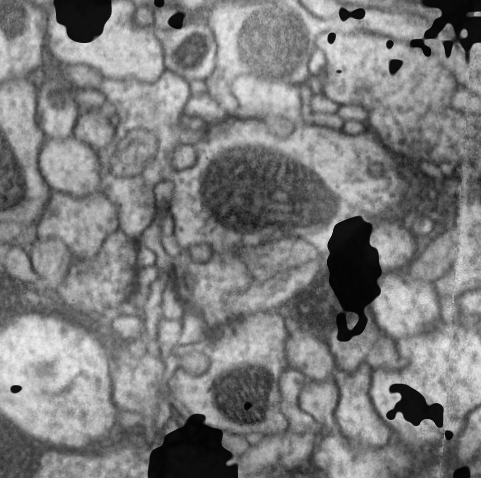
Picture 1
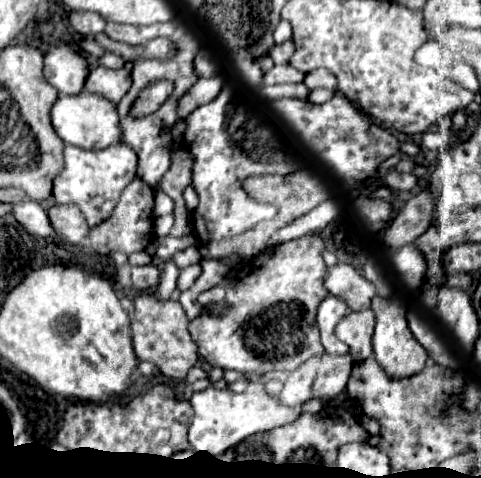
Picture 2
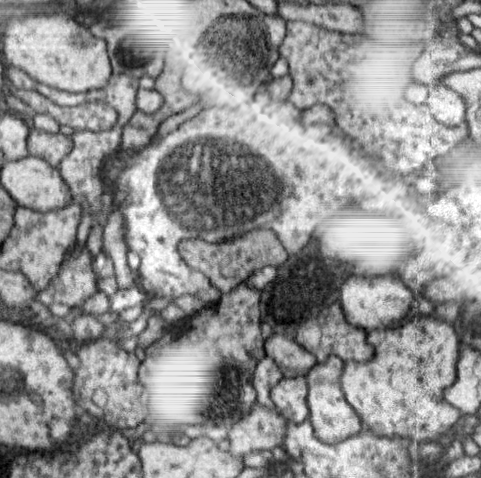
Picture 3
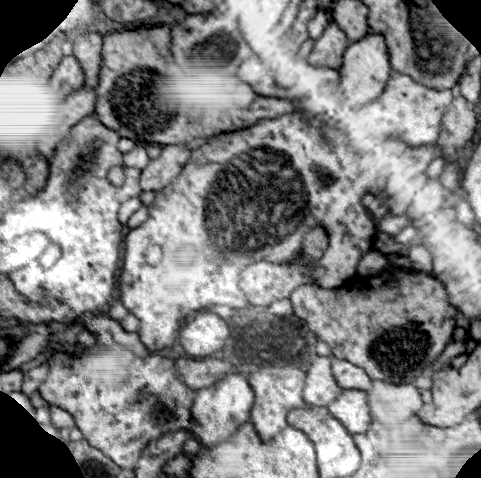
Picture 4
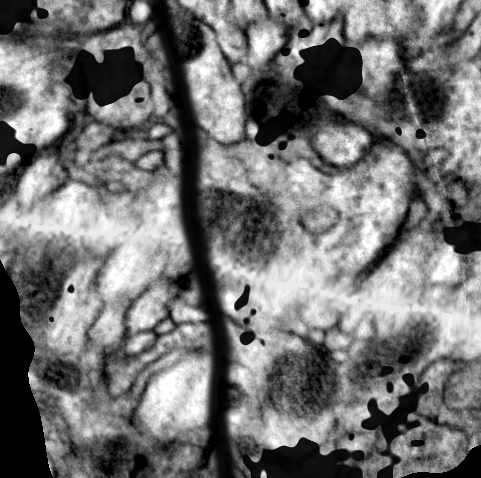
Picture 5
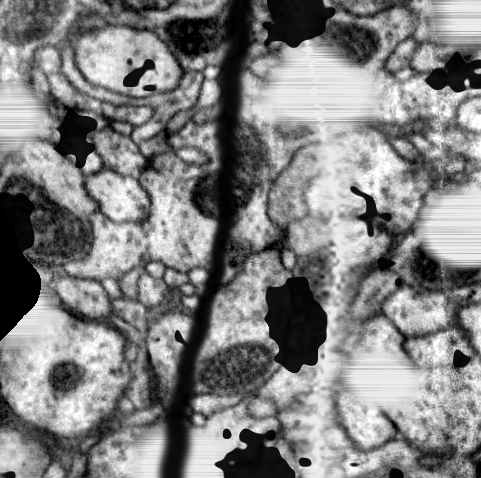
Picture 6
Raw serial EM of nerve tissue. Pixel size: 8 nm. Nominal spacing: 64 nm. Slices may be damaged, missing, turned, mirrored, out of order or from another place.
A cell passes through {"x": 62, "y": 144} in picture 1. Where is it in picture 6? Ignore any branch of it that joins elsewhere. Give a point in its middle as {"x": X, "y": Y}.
{"x": 123, "y": 199}

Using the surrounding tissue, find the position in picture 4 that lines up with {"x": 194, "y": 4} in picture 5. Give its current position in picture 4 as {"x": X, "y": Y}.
{"x": 396, "y": 390}

